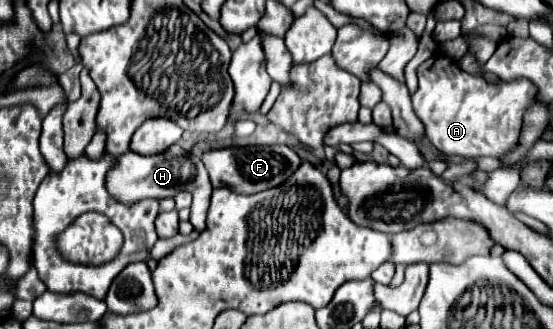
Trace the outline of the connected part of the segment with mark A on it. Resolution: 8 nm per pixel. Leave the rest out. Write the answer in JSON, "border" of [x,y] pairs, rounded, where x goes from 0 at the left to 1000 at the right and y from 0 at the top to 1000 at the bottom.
{"border":[[[788,161],[774,185],[767,185],[752,210],[752,228],[756,228],[756,277],[745,289],[745,325],[756,343],[759,368],[767,374],[774,422],[807,471],[832,471],[832,477],[875,477],[875,471],[904,477],[911,471],[937,435],[948,337],[962,313],[969,313],[969,264],[955,240],[933,240],[922,252],[904,246],[901,258],[886,258],[872,234],[835,216],[817,185],[817,173],[803,161]]]}

